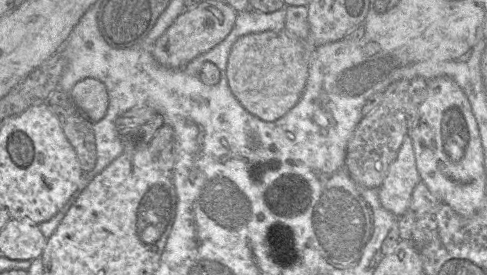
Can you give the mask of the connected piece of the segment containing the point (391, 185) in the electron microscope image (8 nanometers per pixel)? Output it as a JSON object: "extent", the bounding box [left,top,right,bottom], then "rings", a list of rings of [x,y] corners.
{"extent":[378,135,420,218],"rings":[[[408,135],[378,189],[382,207],[397,218],[404,215],[409,210],[413,189],[420,181],[413,142]]]}

